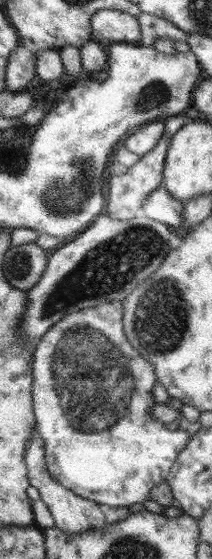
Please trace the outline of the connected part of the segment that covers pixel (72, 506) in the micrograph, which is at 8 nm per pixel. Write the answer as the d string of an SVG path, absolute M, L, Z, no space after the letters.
M34 432L32 440L28 442L28 448L25 451L24 457L27 469L28 480L30 486L38 489L40 493L40 500L44 501L44 504L48 507L48 510L53 516L56 528L59 528L62 532L69 535L75 535L89 528L100 528L105 524L115 523L119 520L124 520L128 515L132 514L130 506L112 508L106 506L104 503L98 504L93 500L88 500L74 494L69 488L66 488L63 484L60 484L47 469L45 461L44 442L40 440L39 433Z

